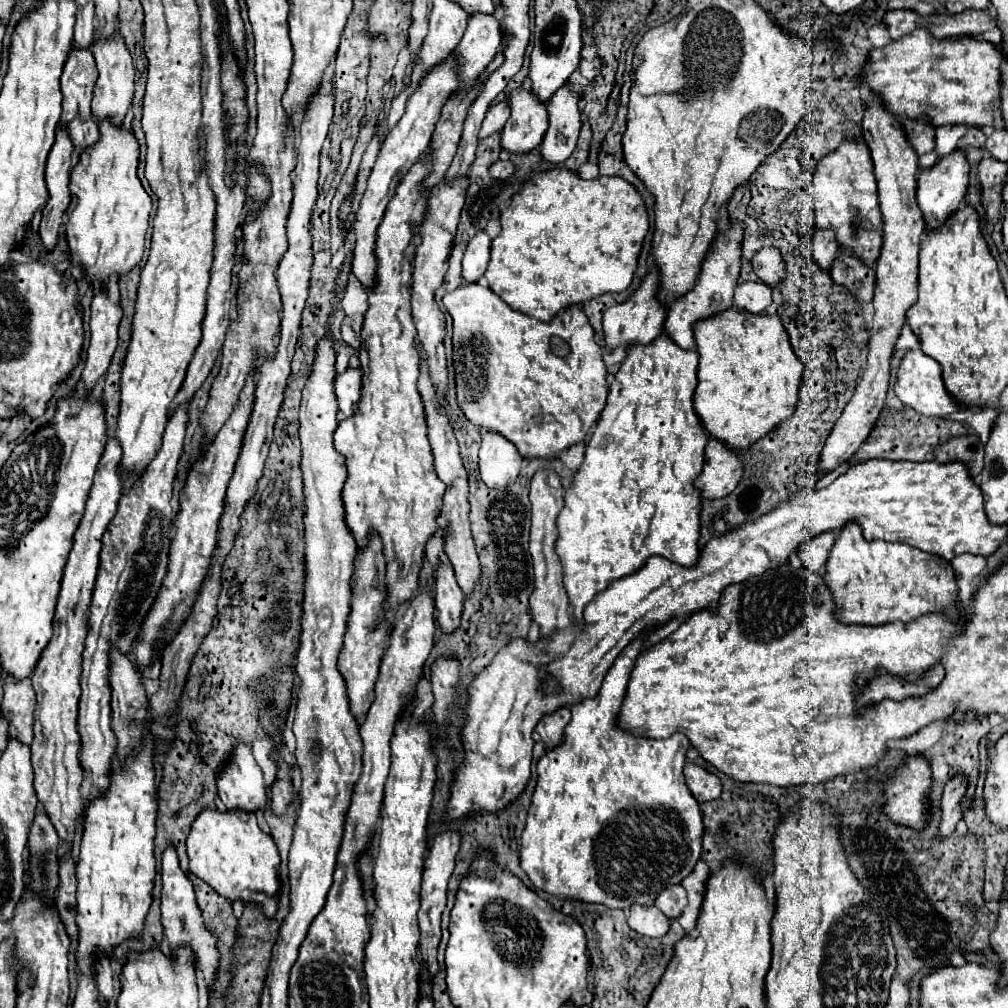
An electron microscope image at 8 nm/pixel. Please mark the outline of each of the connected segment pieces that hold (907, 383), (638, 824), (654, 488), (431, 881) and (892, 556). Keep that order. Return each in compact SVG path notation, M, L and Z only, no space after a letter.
M911 350L901 360L894 391L903 404L911 406L913 410L917 410L923 416L943 418L947 414L953 414L953 412L961 410L961 406L955 402L955 398L951 398L951 394L947 394L947 388L945 388L945 384L941 380L941 366L939 366L939 362L935 362L933 358L929 358L921 350Z
M649 630L643 632L641 636L637 636L615 660L615 664L609 668L609 672L605 674L605 680L597 692L595 698L585 698L583 702L575 702L571 706L571 722L565 726L565 738L563 744L559 744L555 750L549 750L537 764L537 786L535 786L535 794L531 800L531 808L529 808L529 816L527 816L527 824L523 830L523 838L521 838L521 868L527 872L527 876L531 878L531 882L545 890L551 892L559 898L579 898L585 902L599 902L611 908L629 908L631 904L653 904L655 898L659 896L661 890L665 890L665 886L671 884L679 884L685 876L689 876L693 872L693 866L697 864L697 860L701 858L701 836L703 836L703 820L701 820L701 810L699 804L695 802L691 790L687 790L685 778L683 778L683 766L685 766L685 752L689 750L689 740L685 734L673 734L667 740L651 740L651 738L641 738L635 736L627 730L623 730L619 726L619 712L621 712L621 704L625 700L625 692L627 692L627 682L629 682L629 674L633 670L633 662L639 656L639 652L643 650L645 642L647 642Z
M731 226L717 238L711 252L703 262L703 270L691 292L679 298L669 308L665 320L665 334L655 338L647 346L629 346L627 358L623 360L607 396L607 404L597 420L599 430L595 430L587 442L585 460L573 476L571 488L565 490L565 506L559 514L559 538L557 554L563 562L565 588L569 602L573 606L573 618L577 624L583 622L583 610L587 602L595 598L597 592L607 590L607 586L619 578L637 572L647 558L663 556L671 562L691 568L699 558L699 530L701 530L701 490L695 488L695 480L701 476L705 460L707 432L699 424L693 410L693 394L697 388L697 360L693 322L709 318L733 306L733 294L739 278L739 240L743 236L741 226Z
M443 830L435 836L433 846L425 860L423 870L423 884L421 884L421 910L419 910L419 930L421 930L421 958L431 966L431 976L435 976L437 966L437 944L441 940L441 914L445 910L445 894L447 894L447 882L455 868L455 856L461 846L461 834L457 830Z
M847 522L837 540L835 530L813 536L799 548L799 556L805 568L811 572L819 572L827 562L825 582L831 586L831 594L835 598L837 618L845 624L873 626L895 620L909 622L925 612L937 610L945 610L953 618L957 616L957 584L953 568L947 560L917 550L909 544L865 540L857 522Z

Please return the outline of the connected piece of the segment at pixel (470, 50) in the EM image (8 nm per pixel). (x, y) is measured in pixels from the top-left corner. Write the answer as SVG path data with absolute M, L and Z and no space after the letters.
M475 12L469 16L469 24L465 30L463 40L459 46L453 50L459 60L461 60L461 86L459 90L465 90L475 82L475 74L491 62L495 52L501 48L501 30L499 30L499 20L495 14L483 14Z

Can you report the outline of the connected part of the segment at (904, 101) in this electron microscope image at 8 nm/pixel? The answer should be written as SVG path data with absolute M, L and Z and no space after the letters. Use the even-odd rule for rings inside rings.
M891 10L883 20L897 42L869 52L869 66L863 80L867 78L869 88L883 98L891 114L909 118L925 114L933 126L995 126L995 114L1001 112L1001 64L1007 56L997 44L987 40L945 36L979 36L999 28L997 16L991 16L987 10L967 10L963 14L935 12L931 16L917 14L915 10ZM929 30L943 40L937 40Z

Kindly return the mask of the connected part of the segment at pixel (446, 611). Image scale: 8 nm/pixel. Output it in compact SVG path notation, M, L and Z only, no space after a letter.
M437 560L433 586L435 586L437 622L445 632L453 632L459 626L463 610L463 592L459 590L455 572L447 560Z

